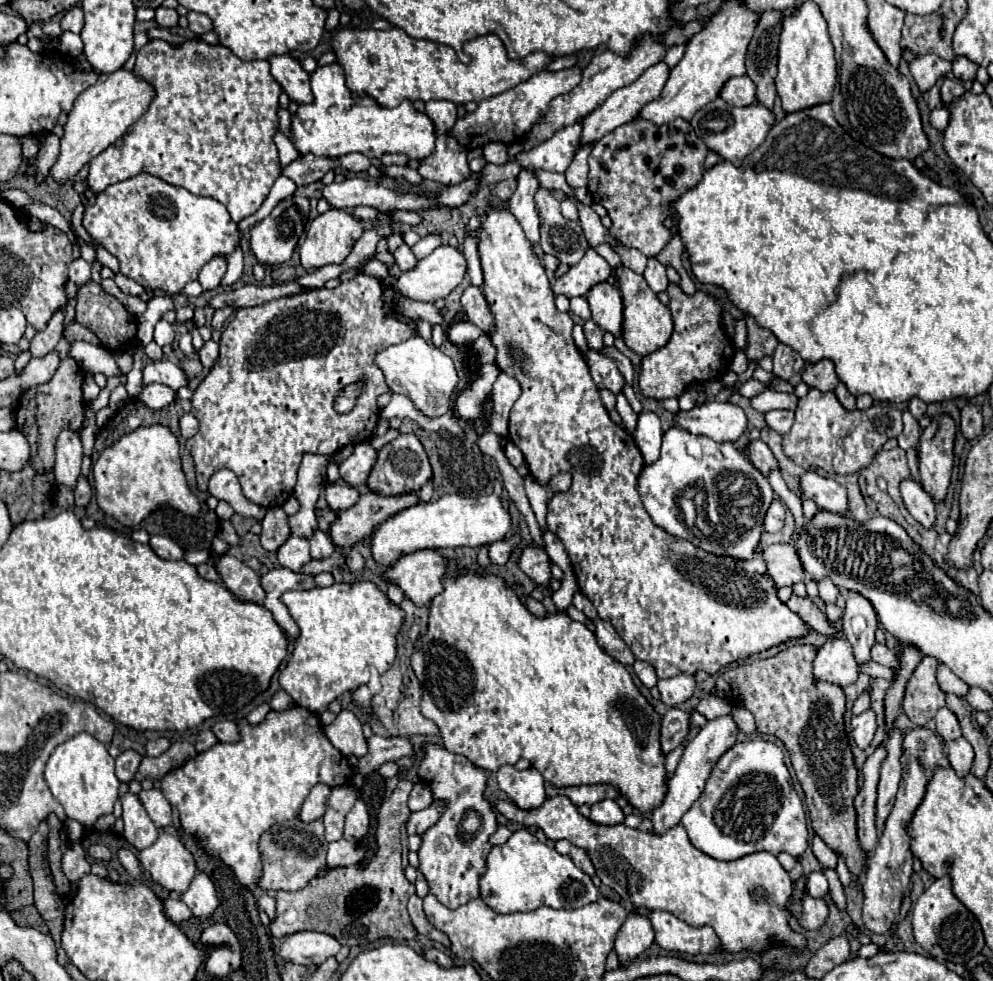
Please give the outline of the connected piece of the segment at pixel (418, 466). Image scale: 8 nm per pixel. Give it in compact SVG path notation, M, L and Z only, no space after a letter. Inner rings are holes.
M400 434L396 440L378 450L378 458L372 466L372 472L368 474L366 486L380 496L400 496L408 492L420 492L420 488L430 480L432 468L420 440L414 434Z

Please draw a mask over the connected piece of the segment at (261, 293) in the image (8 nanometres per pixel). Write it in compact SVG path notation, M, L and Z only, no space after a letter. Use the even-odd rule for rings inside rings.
M296 280L286 282L286 284L274 284L274 286L262 286L262 284L246 284L238 290L230 290L230 292L222 292L218 296L214 296L210 300L210 304L214 308L224 308L224 306L232 306L232 308L244 308L244 306L258 306L264 302L270 302L274 298L282 298L282 296L292 296L292 294L300 294L300 292L308 292L310 288L304 288L302 284L298 284Z

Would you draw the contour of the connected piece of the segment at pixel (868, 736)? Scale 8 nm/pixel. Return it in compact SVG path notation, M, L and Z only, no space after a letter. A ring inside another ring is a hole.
M866 710L858 716L852 718L850 722L850 728L852 728L852 738L856 742L858 748L866 750L874 738L874 732L876 732L876 716L872 710Z

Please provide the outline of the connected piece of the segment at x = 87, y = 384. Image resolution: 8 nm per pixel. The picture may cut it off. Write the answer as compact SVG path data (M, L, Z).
M86 376L86 378L84 378L84 384L82 384L82 392L84 392L86 402L92 402L92 400L96 400L100 388L98 388L98 384L96 384L90 376Z

